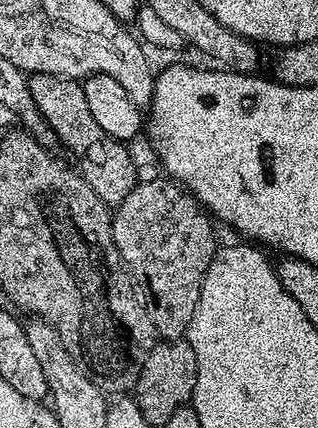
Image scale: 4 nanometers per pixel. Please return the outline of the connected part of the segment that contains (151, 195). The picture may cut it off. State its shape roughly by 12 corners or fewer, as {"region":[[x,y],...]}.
{"region":[[140,180],[111,234],[156,334],[177,341],[216,226],[178,181]]}

